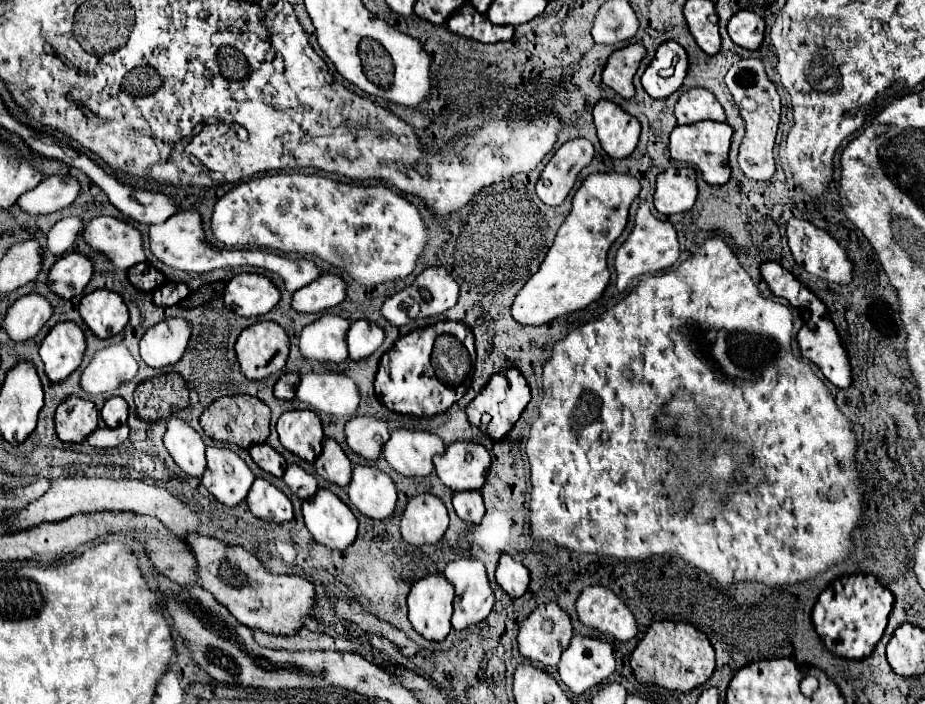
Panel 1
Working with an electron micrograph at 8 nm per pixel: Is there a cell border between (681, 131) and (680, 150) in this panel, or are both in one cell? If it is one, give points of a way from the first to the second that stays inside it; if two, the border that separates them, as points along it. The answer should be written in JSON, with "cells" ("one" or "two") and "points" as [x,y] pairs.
{"cells":"one","points":[[682,141]]}

